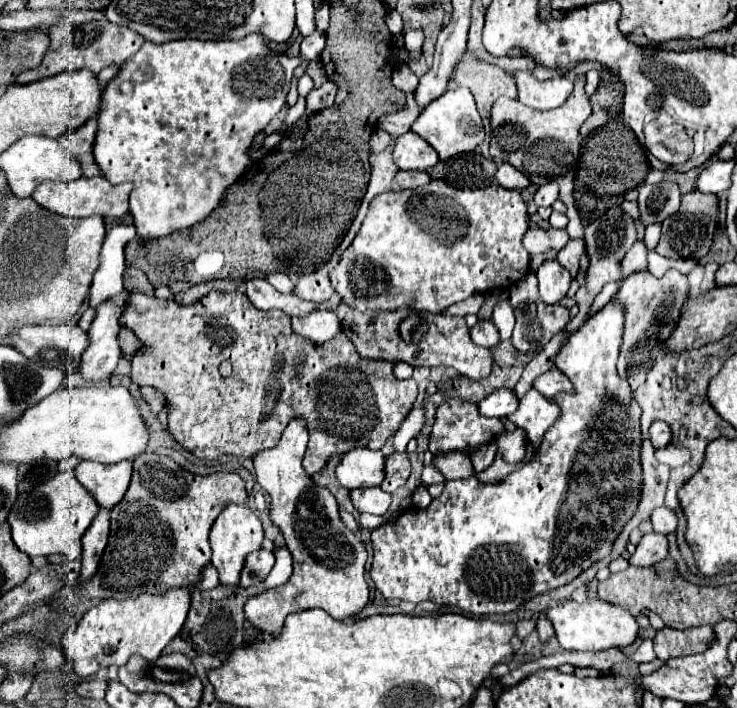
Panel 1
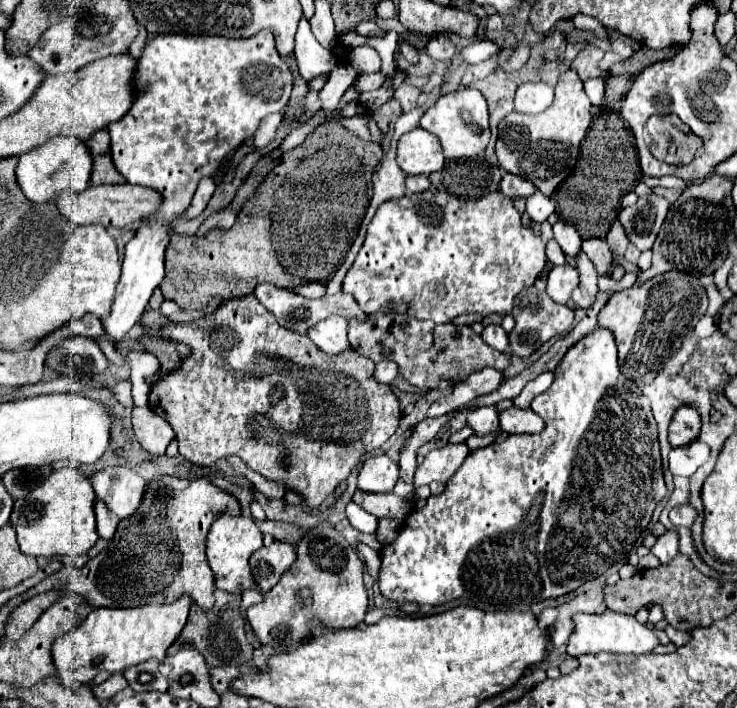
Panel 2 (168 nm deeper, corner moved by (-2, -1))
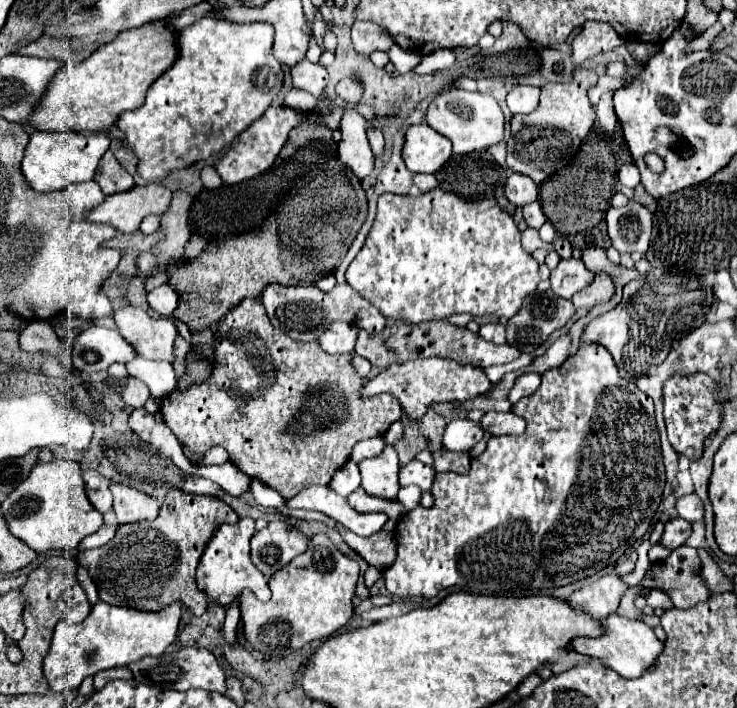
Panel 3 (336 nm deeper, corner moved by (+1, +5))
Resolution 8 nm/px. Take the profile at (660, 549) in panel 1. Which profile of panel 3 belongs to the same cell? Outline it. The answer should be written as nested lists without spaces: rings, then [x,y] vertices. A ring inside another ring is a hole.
[[[673,518],[665,524],[665,532],[663,532],[659,544],[669,548],[669,550],[675,550],[675,548],[685,544],[689,534],[691,534],[691,524],[685,522],[683,518]]]

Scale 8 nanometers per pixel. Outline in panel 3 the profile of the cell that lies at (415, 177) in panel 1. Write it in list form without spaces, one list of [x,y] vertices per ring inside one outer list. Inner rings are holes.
[[[415,174],[413,176],[413,184],[417,186],[417,190],[427,192],[427,190],[431,190],[431,188],[437,186],[437,180],[435,180],[433,174]]]

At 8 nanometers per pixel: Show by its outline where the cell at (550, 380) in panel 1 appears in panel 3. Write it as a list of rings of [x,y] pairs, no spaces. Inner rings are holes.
[[[525,372],[525,374],[521,374],[515,380],[515,386],[509,392],[509,398],[507,400],[511,402],[511,406],[515,406],[523,396],[533,394],[539,388],[539,384],[541,384],[541,374],[537,374],[537,372]]]

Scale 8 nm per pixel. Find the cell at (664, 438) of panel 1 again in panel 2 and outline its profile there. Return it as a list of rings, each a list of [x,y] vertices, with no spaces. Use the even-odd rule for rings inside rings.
[[[682,405],[676,414],[672,416],[670,423],[670,444],[672,448],[678,446],[686,446],[690,442],[694,442],[700,434],[700,426],[702,426],[702,418],[698,414],[698,410],[692,405]]]

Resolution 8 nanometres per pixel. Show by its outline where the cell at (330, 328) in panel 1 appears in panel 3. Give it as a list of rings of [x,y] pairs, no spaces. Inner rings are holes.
[[[333,322],[317,342],[329,354],[345,354],[353,352],[355,338],[357,338],[357,326],[349,326],[347,322]]]

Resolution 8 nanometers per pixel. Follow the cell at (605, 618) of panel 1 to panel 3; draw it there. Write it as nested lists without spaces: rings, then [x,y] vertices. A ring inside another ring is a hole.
[[[611,614],[609,618],[601,620],[601,630],[603,630],[601,638],[575,638],[571,644],[581,654],[601,658],[607,666],[613,666],[613,670],[619,672],[623,678],[639,678],[663,652],[663,642],[655,636],[653,628],[649,628],[641,620]]]

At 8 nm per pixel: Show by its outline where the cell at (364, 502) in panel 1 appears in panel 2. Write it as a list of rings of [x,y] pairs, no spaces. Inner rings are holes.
[[[356,490],[352,500],[358,506],[362,506],[366,512],[374,514],[376,518],[390,518],[390,520],[398,520],[398,522],[402,522],[404,516],[408,516],[410,510],[414,508],[412,502],[408,502],[396,494],[368,494],[368,492]]]

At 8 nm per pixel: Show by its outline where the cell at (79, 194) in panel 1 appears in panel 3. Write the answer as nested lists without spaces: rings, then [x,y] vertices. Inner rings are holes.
[[[145,184],[125,190],[125,194],[111,194],[89,210],[89,222],[107,222],[117,232],[133,234],[147,214],[163,214],[169,208],[169,188],[163,184]]]

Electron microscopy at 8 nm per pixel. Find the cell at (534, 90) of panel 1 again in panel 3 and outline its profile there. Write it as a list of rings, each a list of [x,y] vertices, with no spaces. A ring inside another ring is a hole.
[[[515,86],[509,94],[507,94],[507,106],[513,114],[529,114],[537,108],[539,102],[539,88],[537,86]]]

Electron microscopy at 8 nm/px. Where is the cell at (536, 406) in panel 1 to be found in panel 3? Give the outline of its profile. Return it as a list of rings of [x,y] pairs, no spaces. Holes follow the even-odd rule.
[[[491,410],[481,418],[481,426],[493,436],[499,436],[499,434],[515,434],[517,436],[517,434],[525,432],[527,422],[521,416],[513,414],[511,410],[509,412]]]

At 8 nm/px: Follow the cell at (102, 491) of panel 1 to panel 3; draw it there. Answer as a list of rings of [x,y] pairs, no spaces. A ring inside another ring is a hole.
[[[111,482],[109,490],[113,494],[113,508],[115,508],[119,524],[153,520],[159,512],[157,498],[153,498],[141,490],[135,490],[131,486],[117,484],[117,482]]]

